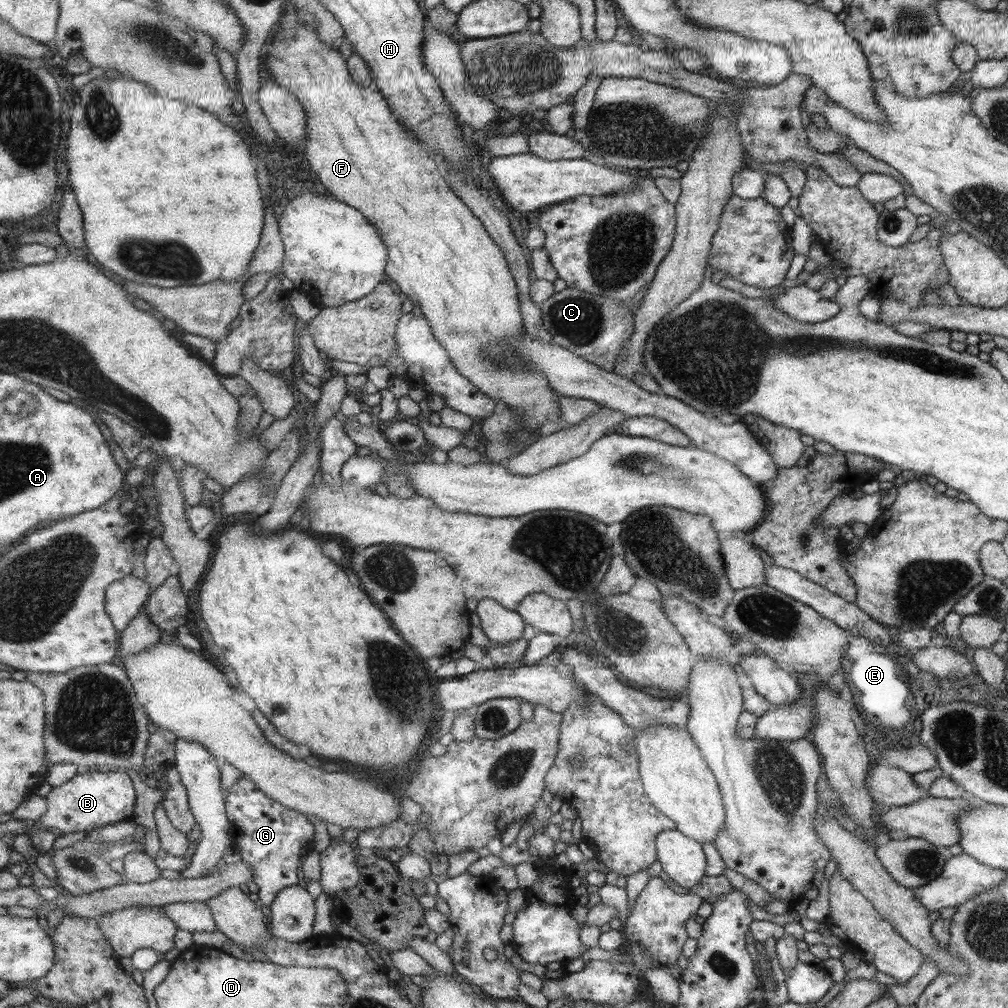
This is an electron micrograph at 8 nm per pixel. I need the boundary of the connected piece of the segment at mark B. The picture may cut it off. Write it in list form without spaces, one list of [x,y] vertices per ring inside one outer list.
[[[96,770],[90,774],[75,774],[66,783],[52,787],[46,799],[48,811],[39,822],[65,834],[88,833],[107,824],[133,819],[133,780],[125,770],[109,770],[109,772]]]

